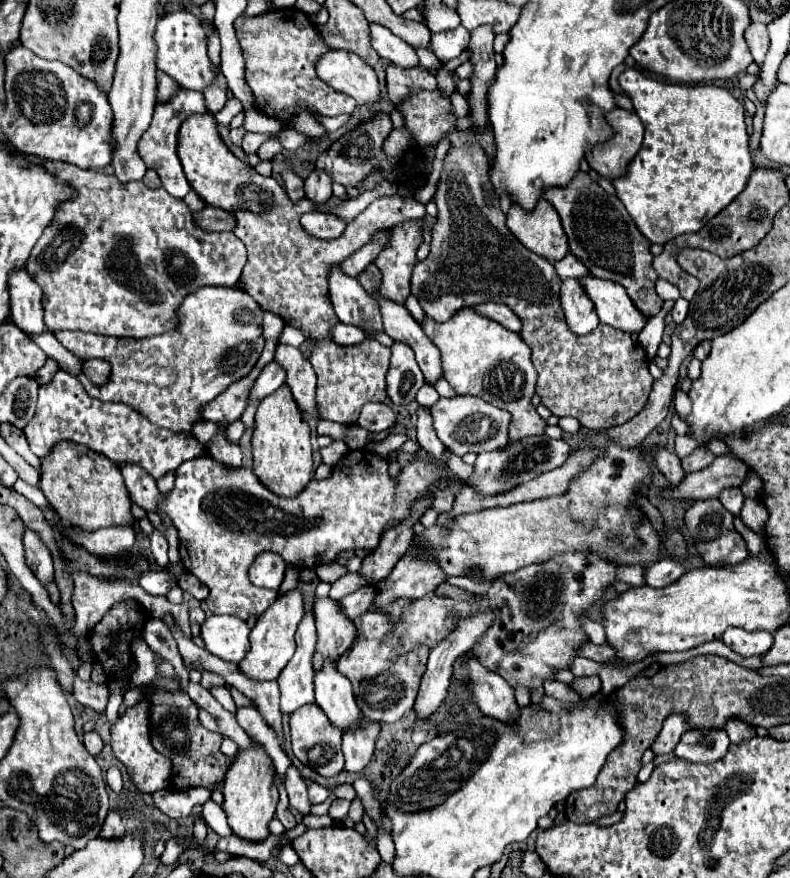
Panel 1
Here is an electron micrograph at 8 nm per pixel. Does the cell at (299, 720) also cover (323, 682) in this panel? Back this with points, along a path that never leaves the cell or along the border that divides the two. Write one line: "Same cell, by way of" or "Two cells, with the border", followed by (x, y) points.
Two cells, with the border (315, 702), (324, 711), (326, 717), (336, 727), (343, 730)

